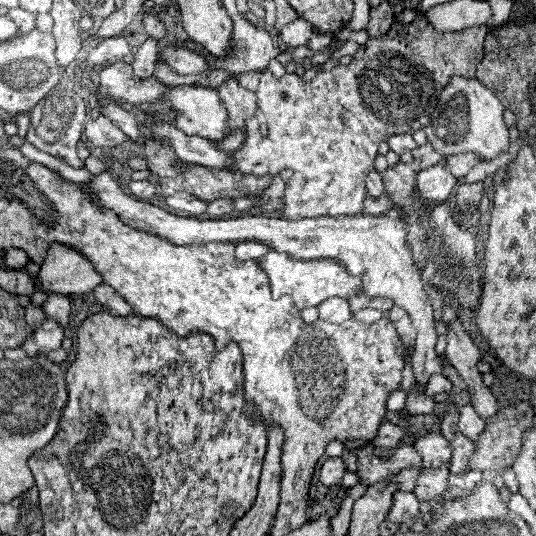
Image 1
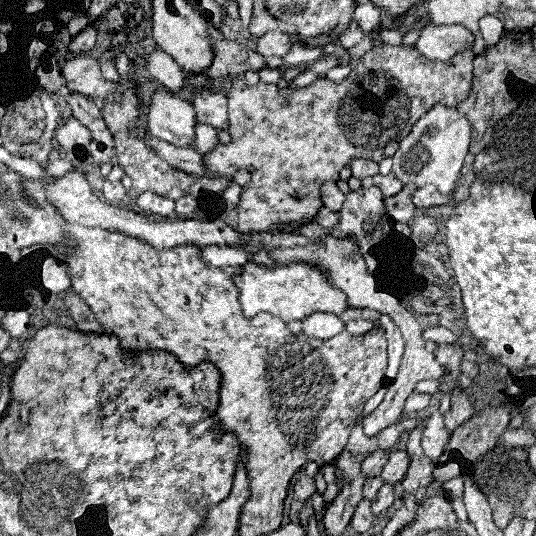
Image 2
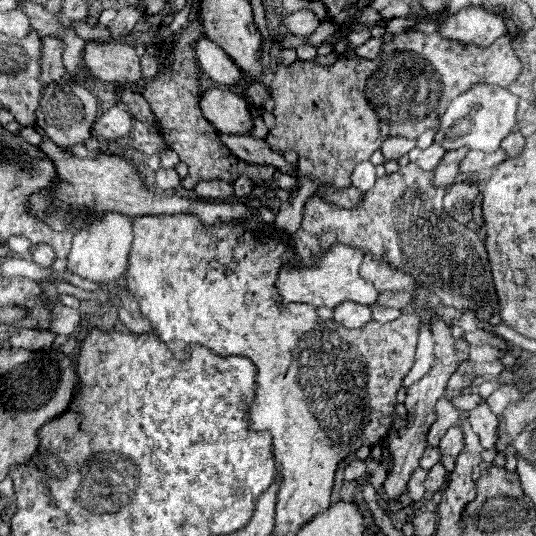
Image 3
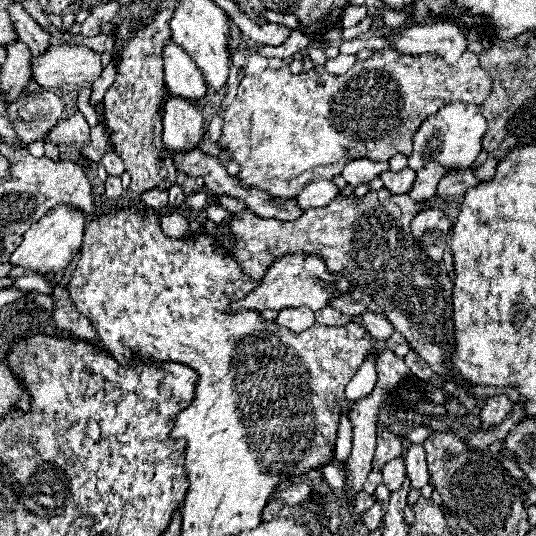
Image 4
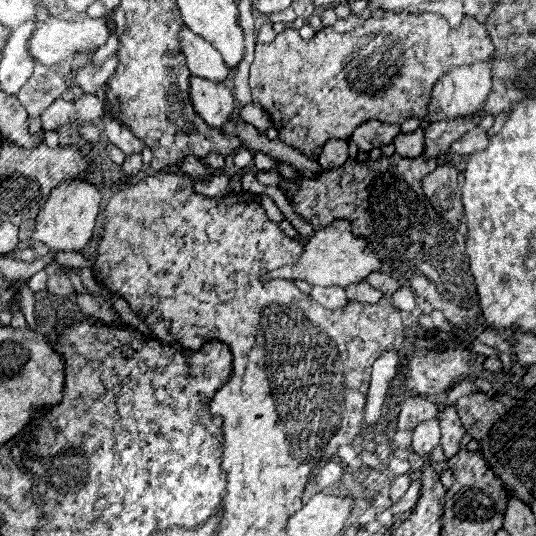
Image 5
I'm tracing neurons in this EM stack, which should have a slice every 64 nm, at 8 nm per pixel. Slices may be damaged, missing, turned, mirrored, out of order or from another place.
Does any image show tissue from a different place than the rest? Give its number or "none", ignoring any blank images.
none

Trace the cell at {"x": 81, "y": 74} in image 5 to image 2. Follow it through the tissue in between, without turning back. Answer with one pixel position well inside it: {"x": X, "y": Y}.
{"x": 109, "y": 68}

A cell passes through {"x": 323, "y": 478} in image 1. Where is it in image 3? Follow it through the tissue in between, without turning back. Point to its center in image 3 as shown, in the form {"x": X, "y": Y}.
{"x": 356, "y": 470}

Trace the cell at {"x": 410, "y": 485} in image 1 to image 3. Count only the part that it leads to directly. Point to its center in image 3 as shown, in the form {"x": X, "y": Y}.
{"x": 431, "y": 456}

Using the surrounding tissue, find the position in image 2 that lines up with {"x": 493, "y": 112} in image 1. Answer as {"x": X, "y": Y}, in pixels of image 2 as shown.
{"x": 455, "y": 150}

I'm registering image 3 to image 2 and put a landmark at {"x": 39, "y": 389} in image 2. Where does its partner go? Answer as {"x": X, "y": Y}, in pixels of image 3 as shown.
{"x": 91, "y": 380}

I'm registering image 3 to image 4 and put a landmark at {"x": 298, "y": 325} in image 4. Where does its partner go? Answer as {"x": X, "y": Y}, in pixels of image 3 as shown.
{"x": 361, "y": 324}

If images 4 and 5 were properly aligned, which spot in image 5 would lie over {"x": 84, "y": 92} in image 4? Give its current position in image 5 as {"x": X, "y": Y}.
{"x": 92, "y": 67}

